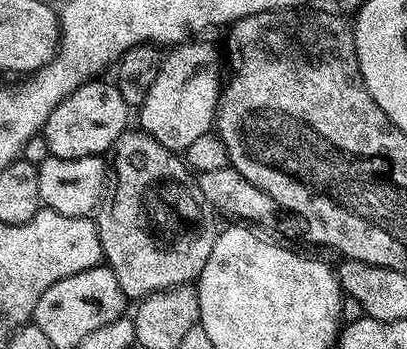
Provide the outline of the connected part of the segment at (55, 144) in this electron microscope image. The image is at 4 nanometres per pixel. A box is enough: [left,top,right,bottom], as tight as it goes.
[42,80,129,158]

